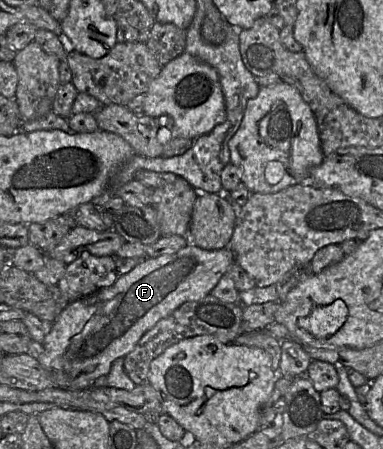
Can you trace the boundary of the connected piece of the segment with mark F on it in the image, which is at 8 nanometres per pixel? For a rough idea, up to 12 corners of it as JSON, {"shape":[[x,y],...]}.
{"shape":[[229,247],[142,259],[70,302],[38,362],[86,390],[182,304]]}

